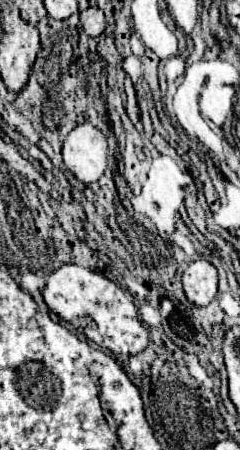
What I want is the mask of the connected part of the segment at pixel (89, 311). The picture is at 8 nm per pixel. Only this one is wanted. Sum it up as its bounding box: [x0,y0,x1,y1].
[42,264,148,356]

